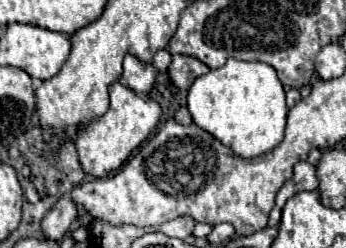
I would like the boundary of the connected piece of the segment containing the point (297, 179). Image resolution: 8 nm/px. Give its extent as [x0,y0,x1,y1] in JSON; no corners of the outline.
[268,161,318,227]

